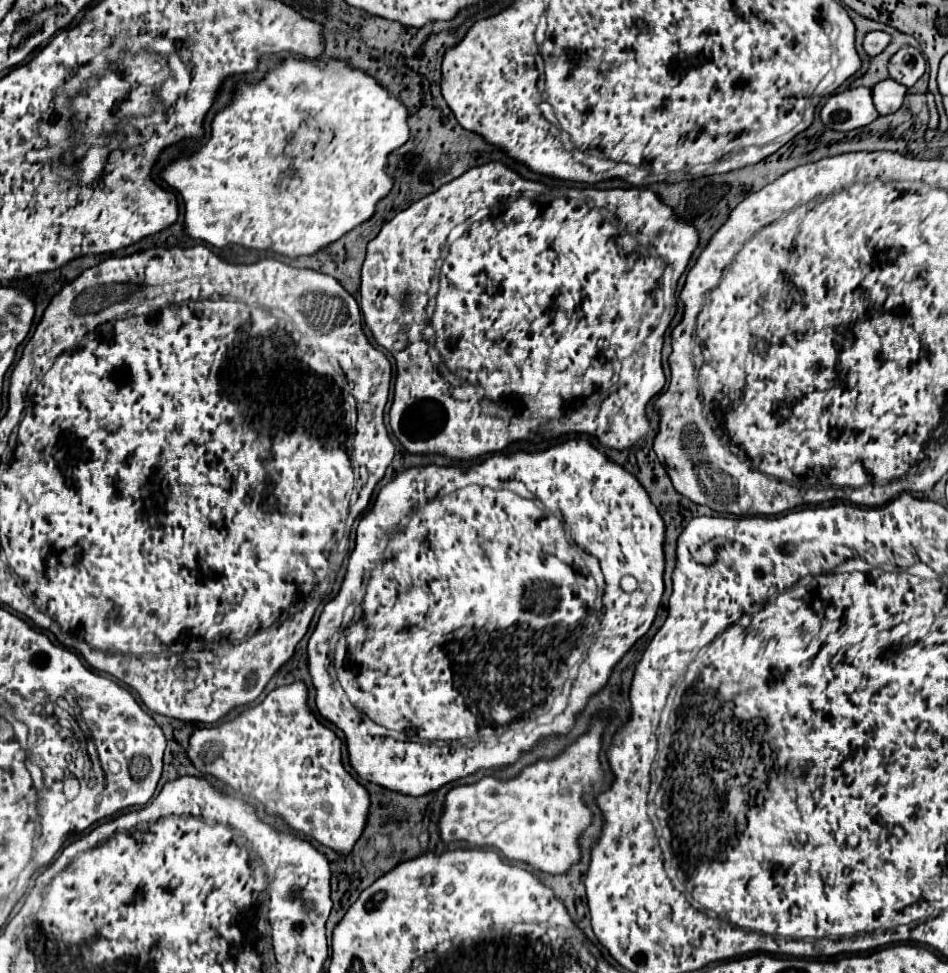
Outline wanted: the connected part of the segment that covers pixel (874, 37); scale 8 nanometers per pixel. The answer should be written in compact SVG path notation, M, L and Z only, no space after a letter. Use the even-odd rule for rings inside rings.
M869 32L865 36L865 50L869 56L877 56L881 54L891 42L891 36L887 32Z

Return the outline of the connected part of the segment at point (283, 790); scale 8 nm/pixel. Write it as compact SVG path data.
M303 682L273 690L237 722L195 730L187 754L199 772L213 774L243 796L257 798L269 814L283 816L291 828L311 834L339 854L351 852L365 828L369 796L343 768L339 738L307 708Z

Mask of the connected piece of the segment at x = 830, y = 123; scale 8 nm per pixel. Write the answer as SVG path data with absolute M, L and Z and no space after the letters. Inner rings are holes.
M863 86L849 88L841 94L829 96L819 114L825 126L837 132L865 128L879 118L879 112L875 110L871 98L871 88Z

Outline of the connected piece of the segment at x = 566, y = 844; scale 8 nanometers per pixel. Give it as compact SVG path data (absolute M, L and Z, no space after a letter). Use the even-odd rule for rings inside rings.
M595 716L589 732L585 736L577 738L555 760L539 760L533 766L527 766L513 780L503 782L503 780L497 780L495 776L485 776L477 784L453 788L445 798L445 812L439 822L441 840L445 840L445 842L467 840L477 846L495 846L509 860L525 862L541 872L549 872L549 874L567 872L573 864L579 862L577 836L591 824L591 812L581 804L581 794L587 792L593 782L599 782L603 778L597 752L593 752L593 750L601 748L603 730L605 730L605 720Z

